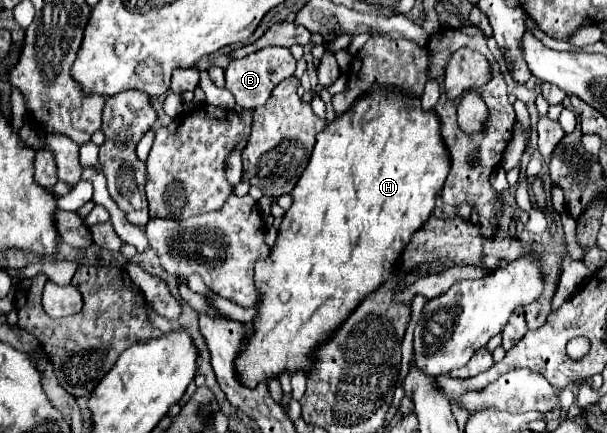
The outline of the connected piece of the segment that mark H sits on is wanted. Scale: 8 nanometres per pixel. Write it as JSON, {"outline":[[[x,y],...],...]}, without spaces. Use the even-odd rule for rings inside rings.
{"outline":[[[375,87],[375,91],[371,95],[359,99],[351,107],[351,111],[347,111],[347,115],[343,115],[343,117],[339,115],[333,123],[329,123],[327,129],[317,135],[315,151],[313,151],[313,155],[309,159],[309,165],[303,171],[301,179],[297,181],[295,189],[291,193],[293,205],[283,215],[279,235],[277,235],[277,241],[275,241],[269,257],[257,259],[257,263],[255,263],[255,287],[259,291],[259,303],[257,303],[257,315],[253,317],[253,329],[251,329],[253,333],[247,337],[243,349],[235,357],[235,373],[237,373],[239,383],[253,389],[259,383],[267,383],[269,379],[275,379],[285,371],[291,373],[291,375],[297,373],[297,371],[305,371],[309,375],[311,369],[313,369],[313,353],[315,353],[315,349],[321,343],[325,343],[339,329],[339,325],[347,319],[347,315],[351,315],[351,311],[355,311],[355,307],[369,293],[379,289],[389,279],[391,271],[399,265],[401,253],[409,245],[413,233],[419,231],[425,225],[425,221],[429,219],[429,215],[431,215],[431,211],[435,207],[439,187],[443,187],[445,177],[447,177],[447,151],[443,151],[443,139],[439,139],[439,121],[435,119],[435,115],[431,115],[431,111],[425,113],[421,109],[419,99],[413,99],[413,97],[403,99],[403,95],[395,95],[395,89],[385,91],[385,89]]]}

